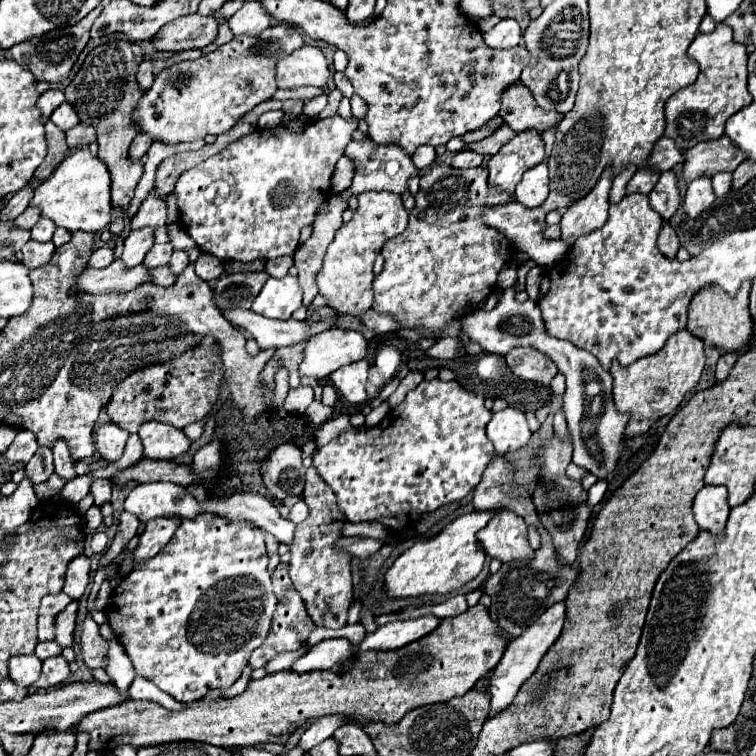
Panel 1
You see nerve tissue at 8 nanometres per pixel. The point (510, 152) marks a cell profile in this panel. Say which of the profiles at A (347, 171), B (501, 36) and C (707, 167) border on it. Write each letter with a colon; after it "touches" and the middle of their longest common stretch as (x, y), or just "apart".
A: apart
B: apart
C: apart

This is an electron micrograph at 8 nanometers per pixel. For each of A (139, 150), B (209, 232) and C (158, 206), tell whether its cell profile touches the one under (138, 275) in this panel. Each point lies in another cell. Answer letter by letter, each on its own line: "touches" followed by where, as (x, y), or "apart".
A: apart
B: apart
C: apart

